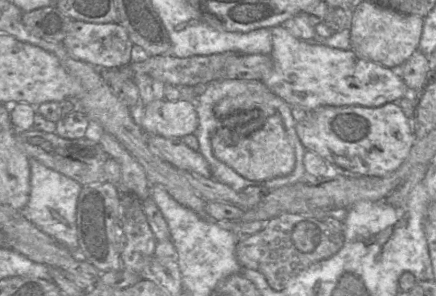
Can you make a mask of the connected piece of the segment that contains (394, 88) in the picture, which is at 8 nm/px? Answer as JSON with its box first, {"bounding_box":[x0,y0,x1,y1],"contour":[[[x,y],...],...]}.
{"bounding_box":[262,25,412,111],"contour":[[[283,25],[270,29],[273,69],[262,82],[290,106],[300,106],[310,111],[323,106],[377,108],[386,103],[398,103],[412,93],[399,71],[369,61],[353,50],[341,50],[322,42],[299,39]]]}

